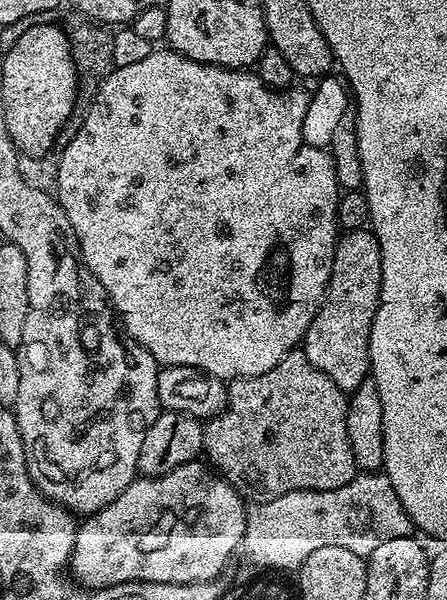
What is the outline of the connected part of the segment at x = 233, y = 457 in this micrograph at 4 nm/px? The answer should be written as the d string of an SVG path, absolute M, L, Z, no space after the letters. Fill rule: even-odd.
M304 349L292 350L275 368L259 376L235 378L228 383L229 399L225 411L218 418L204 423L204 457L210 458L212 469L232 486L242 499L250 503L270 502L296 490L334 490L351 484L359 471L347 440L346 391L340 390L311 360Z

